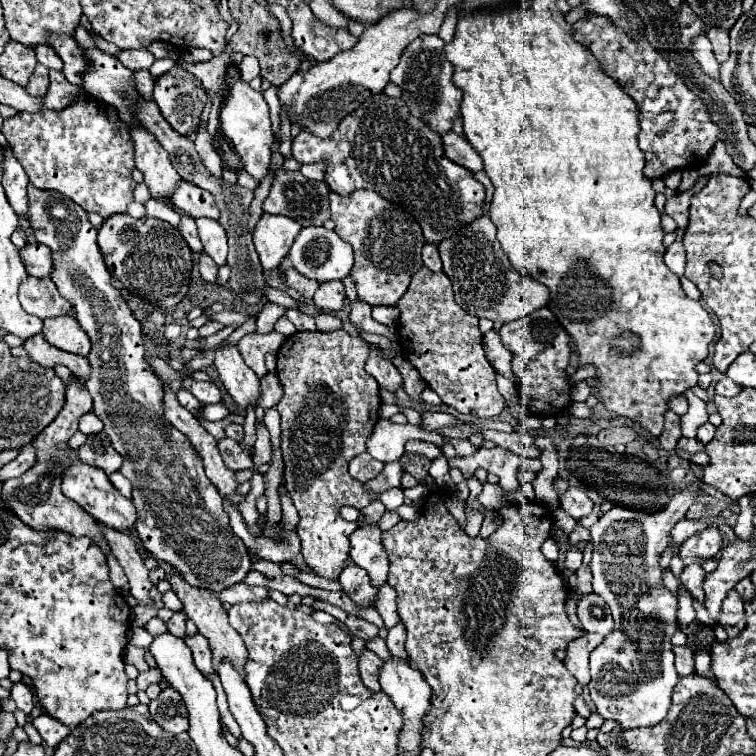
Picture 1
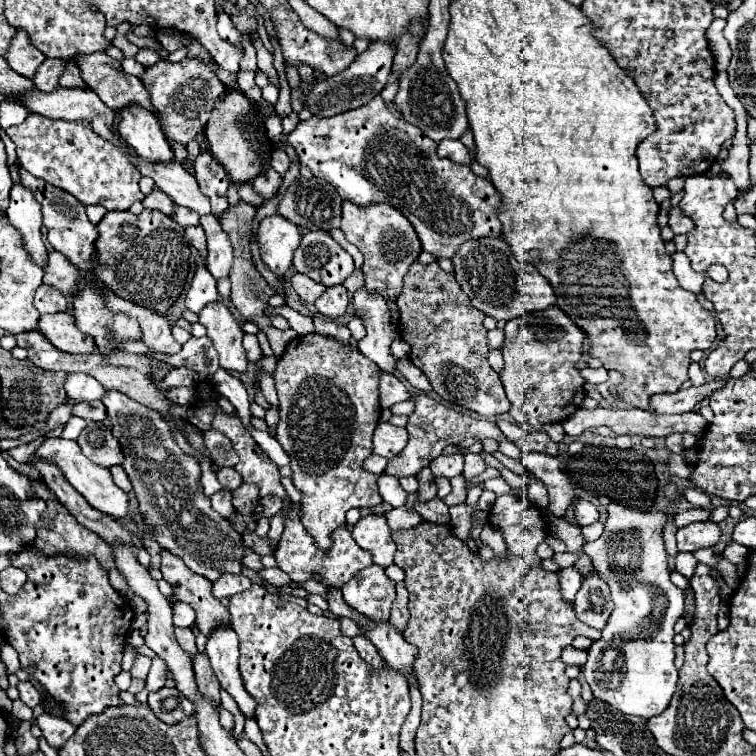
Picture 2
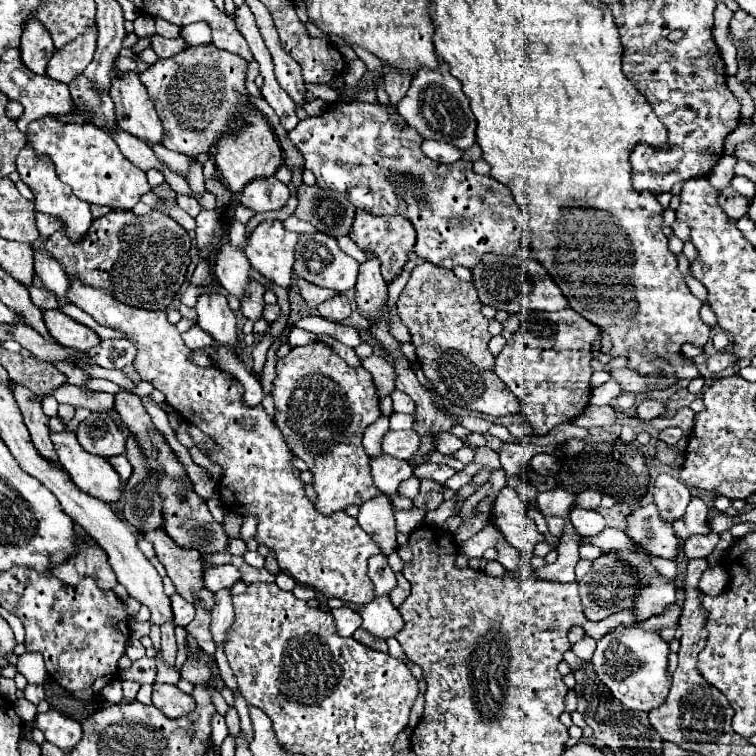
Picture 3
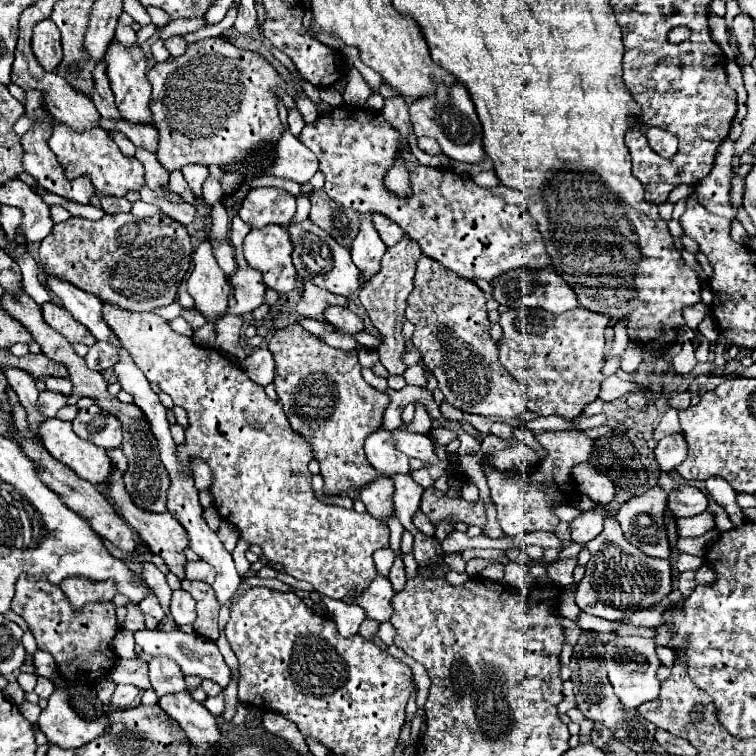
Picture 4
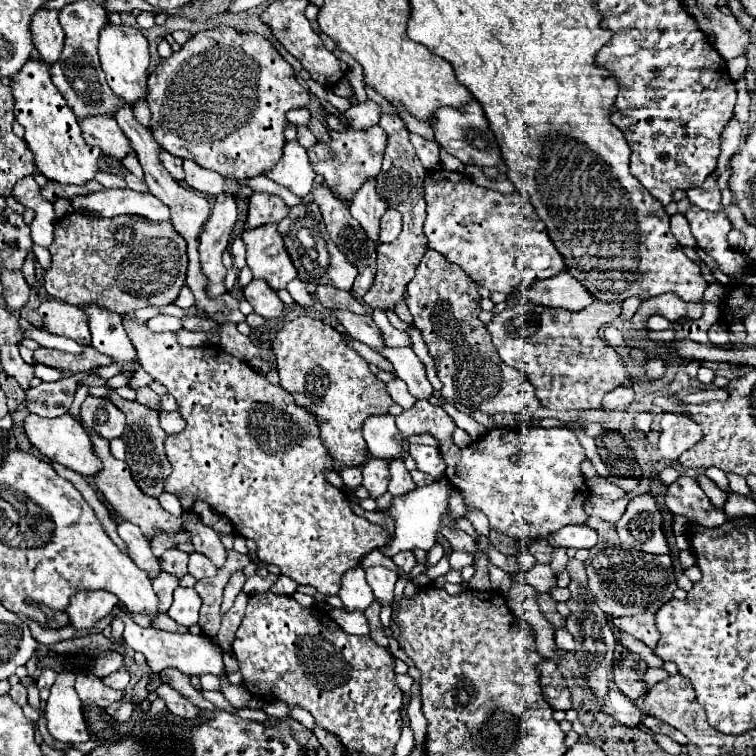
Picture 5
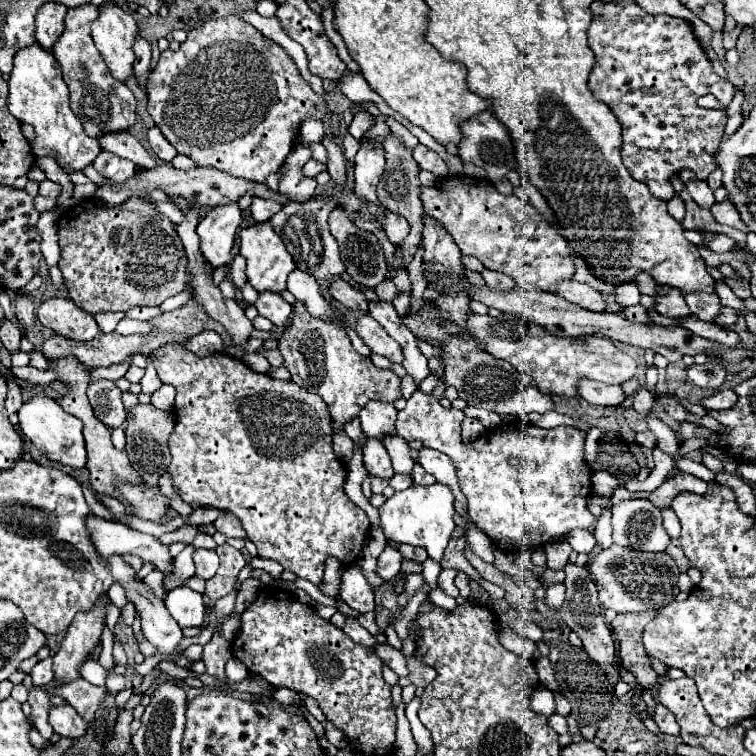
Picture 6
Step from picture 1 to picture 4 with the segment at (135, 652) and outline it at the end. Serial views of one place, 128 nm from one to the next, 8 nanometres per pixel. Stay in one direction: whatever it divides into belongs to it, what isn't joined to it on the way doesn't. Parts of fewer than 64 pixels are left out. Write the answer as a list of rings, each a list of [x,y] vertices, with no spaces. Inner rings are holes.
[[[132,658],[132,660],[116,660],[114,668],[110,670],[110,678],[116,684],[132,684],[138,686],[142,690],[150,688],[150,680],[148,680],[148,662],[140,660],[140,658]]]

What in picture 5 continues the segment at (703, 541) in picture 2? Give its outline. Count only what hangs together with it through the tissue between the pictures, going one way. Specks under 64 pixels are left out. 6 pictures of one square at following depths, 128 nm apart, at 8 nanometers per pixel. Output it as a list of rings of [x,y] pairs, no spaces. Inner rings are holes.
[[[680,476],[672,482],[666,490],[664,502],[672,514],[682,514],[688,520],[696,520],[704,528],[716,528],[728,520],[724,510],[716,508],[700,484],[690,476]]]

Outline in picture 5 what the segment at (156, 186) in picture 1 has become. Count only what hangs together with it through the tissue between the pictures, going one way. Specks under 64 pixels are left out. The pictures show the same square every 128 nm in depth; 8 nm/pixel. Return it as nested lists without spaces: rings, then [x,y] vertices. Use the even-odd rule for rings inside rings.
[[[108,22],[100,32],[98,54],[100,54],[102,70],[106,72],[106,82],[118,96],[128,100],[128,104],[134,104],[138,98],[146,96],[146,76],[148,76],[146,68],[148,68],[150,56],[148,56],[148,40],[142,36],[138,28],[132,28],[126,24],[114,26]]]

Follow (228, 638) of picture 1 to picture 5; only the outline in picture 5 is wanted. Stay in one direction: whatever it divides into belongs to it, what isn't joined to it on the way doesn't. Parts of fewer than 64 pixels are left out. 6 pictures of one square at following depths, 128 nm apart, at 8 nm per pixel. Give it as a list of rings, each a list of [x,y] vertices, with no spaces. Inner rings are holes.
[[[88,432],[88,436],[90,436],[92,444],[94,444],[96,456],[98,456],[100,462],[102,462],[102,470],[94,476],[94,486],[102,492],[106,504],[110,504],[110,510],[112,510],[118,518],[128,520],[128,522],[140,526],[140,530],[142,530],[144,534],[152,534],[154,530],[158,530],[158,532],[178,532],[180,526],[182,526],[182,518],[176,518],[176,516],[168,514],[168,512],[158,504],[156,498],[144,496],[144,492],[140,492],[138,484],[132,480],[132,474],[130,474],[128,464],[126,464],[124,460],[116,460],[116,458],[112,456],[112,452],[110,452],[110,442],[108,442],[108,440],[96,436],[94,432]]]

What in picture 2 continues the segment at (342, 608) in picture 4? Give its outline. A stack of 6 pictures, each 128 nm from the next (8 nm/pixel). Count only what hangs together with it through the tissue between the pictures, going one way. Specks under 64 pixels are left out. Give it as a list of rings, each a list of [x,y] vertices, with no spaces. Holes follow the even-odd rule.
[[[338,618],[340,620],[340,632],[344,634],[344,636],[348,636],[348,638],[354,638],[360,634],[360,628],[358,628],[358,624],[352,620],[352,618]]]

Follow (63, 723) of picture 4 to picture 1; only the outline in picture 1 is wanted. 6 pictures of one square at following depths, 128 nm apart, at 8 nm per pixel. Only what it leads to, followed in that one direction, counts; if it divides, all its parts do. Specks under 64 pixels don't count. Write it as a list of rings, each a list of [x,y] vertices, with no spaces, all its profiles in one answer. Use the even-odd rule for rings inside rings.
[[[40,714],[38,718],[32,720],[32,724],[36,726],[36,730],[40,732],[42,740],[50,746],[50,748],[56,748],[68,734],[70,734],[70,728],[60,724],[56,718],[48,716],[48,714]]]

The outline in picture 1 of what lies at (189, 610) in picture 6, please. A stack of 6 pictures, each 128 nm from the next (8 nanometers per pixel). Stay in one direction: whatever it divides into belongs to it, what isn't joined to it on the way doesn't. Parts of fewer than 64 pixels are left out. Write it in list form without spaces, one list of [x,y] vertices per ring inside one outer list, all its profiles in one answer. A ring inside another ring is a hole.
[[[174,612],[174,616],[170,618],[170,622],[166,624],[168,626],[168,632],[170,634],[174,634],[174,636],[180,636],[180,638],[184,638],[186,636],[186,620],[188,620],[188,616],[186,616],[186,612]]]

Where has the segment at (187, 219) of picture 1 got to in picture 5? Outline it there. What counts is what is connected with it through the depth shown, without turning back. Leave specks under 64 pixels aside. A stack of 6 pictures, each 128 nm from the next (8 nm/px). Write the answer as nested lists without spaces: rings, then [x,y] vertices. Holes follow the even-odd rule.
[[[164,148],[158,150],[158,158],[162,162],[162,166],[176,178],[176,180],[182,180],[184,178],[184,170],[182,170],[182,160],[172,156],[170,152],[164,152]]]

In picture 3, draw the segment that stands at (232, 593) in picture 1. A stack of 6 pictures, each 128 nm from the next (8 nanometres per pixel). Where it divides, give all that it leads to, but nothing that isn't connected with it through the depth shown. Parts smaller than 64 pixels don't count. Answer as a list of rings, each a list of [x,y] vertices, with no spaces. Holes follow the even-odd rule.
[[[232,564],[216,566],[216,568],[204,568],[204,586],[210,592],[218,592],[222,588],[228,588],[238,580],[240,580],[240,574]]]

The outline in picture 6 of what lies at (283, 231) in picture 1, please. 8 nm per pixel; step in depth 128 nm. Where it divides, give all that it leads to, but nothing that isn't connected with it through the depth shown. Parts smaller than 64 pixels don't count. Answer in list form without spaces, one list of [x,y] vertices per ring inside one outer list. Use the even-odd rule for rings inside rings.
[[[270,222],[264,224],[254,224],[250,228],[244,228],[240,232],[240,254],[246,258],[246,276],[248,282],[258,290],[258,292],[282,292],[286,288],[286,278],[288,274],[296,268],[292,256],[284,248],[284,242],[280,236],[272,230]]]

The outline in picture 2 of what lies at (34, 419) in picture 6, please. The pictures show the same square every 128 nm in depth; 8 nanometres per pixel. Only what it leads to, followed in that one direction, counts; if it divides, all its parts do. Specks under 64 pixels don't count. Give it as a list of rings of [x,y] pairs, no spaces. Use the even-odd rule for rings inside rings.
[[[46,438],[42,442],[42,446],[34,452],[34,456],[40,456],[40,458],[48,458],[48,460],[54,460],[64,476],[68,478],[68,482],[74,486],[76,492],[80,492],[90,506],[94,506],[96,510],[104,512],[104,514],[110,514],[114,518],[124,518],[128,514],[128,496],[122,488],[116,488],[114,480],[112,480],[112,474],[108,468],[100,468],[98,464],[92,464],[82,452],[80,452],[80,446],[74,442],[74,440],[64,440],[64,438]]]

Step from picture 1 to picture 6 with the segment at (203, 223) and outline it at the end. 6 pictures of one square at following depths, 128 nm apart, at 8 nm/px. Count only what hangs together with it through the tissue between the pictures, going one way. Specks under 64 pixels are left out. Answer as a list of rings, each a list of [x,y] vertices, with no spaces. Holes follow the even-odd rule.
[[[262,292],[256,302],[256,310],[260,312],[260,316],[268,318],[280,330],[288,326],[288,320],[292,316],[292,306],[284,302],[280,294],[274,292]]]

